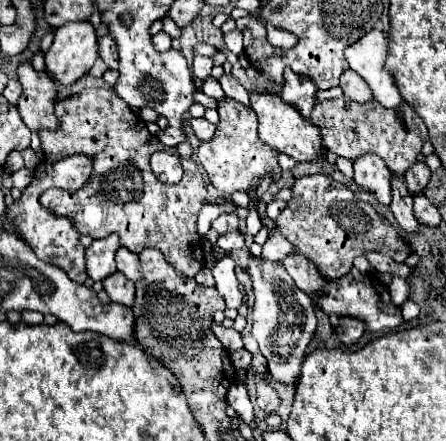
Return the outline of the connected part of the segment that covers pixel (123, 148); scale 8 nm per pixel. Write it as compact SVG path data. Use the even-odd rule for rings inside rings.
M85 89L77 95L71 95L67 99L61 99L55 103L55 115L61 121L61 127L57 131L41 131L41 145L45 147L45 159L49 163L57 163L65 157L71 155L93 155L93 173L91 173L91 181L77 193L61 193L63 199L67 199L63 203L65 211L53 211L55 215L63 215L67 219L71 219L77 227L79 233L91 235L93 239L101 239L107 237L111 233L119 233L121 237L121 245L127 247L129 251L141 253L147 247L159 249L165 259L183 275L187 277L195 277L197 271L203 267L203 243L197 235L195 223L197 223L197 215L201 211L201 207L207 203L207 187L203 181L203 175L199 173L199 167L193 159L185 159L185 175L181 179L181 183L177 185L165 185L161 183L155 173L151 171L149 165L149 157L155 151L171 151L173 149L165 147L163 143L159 143L159 139L155 135L151 135L145 127L145 121L131 113L129 105L123 99L117 99L117 93L107 91L107 89Z

